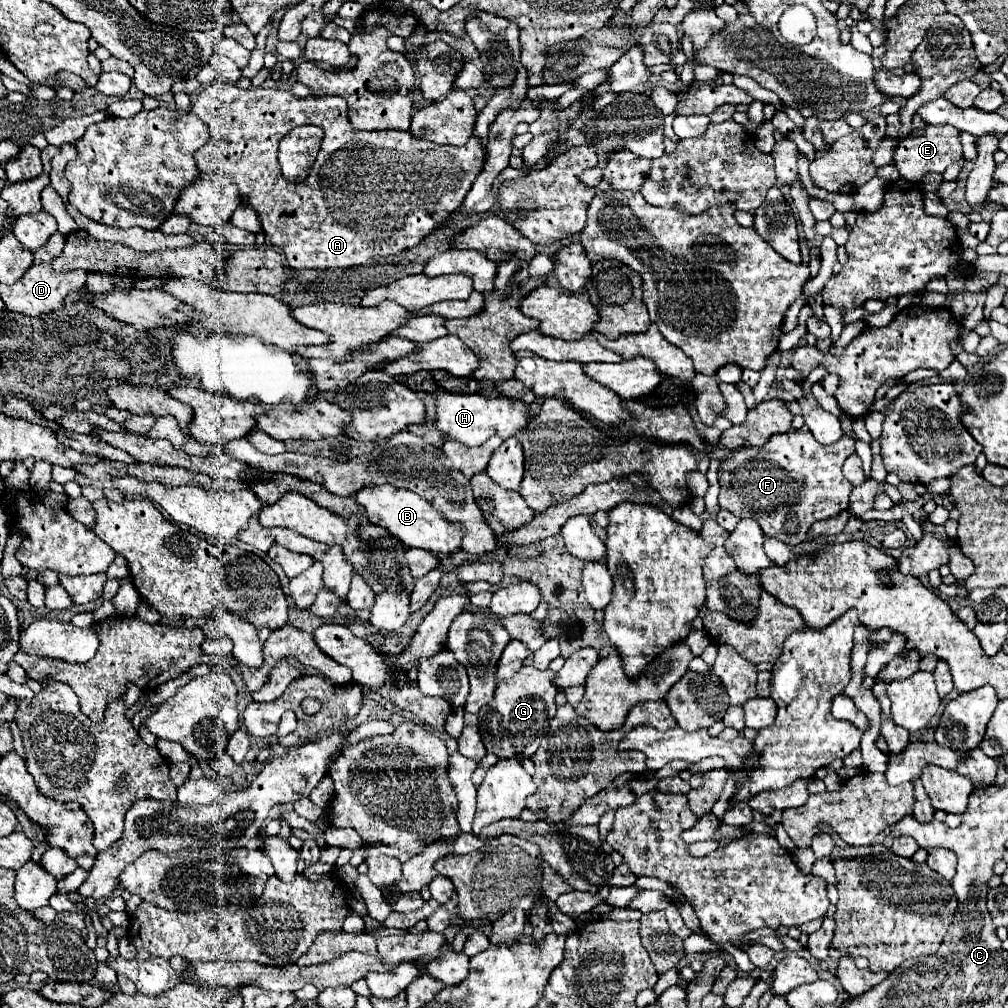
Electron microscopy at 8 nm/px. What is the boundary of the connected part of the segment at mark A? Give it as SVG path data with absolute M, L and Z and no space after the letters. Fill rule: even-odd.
M213 81L209 83L199 95L197 95L197 101L193 103L191 111L189 113L195 113L201 121L205 121L211 129L211 139L205 147L201 147L197 153L195 153L195 161L197 161L197 167L199 171L207 173L207 171L221 171L221 173L227 173L237 189L239 189L239 199L243 205L251 205L261 221L261 229L263 229L263 235L265 235L265 243L269 245L275 245L279 249L283 249L285 257L287 257L287 263L289 267L293 269L335 269L335 267L355 267L355 265L365 265L373 259L379 259L379 257L389 257L389 255L399 255L401 251L407 251L407 249L413 249L423 237L427 237L433 229L437 229L443 219L447 219L451 213L455 213L461 203L465 201L465 195L469 193L475 177L479 175L481 167L483 167L483 157L485 157L485 151L483 151L483 145L479 145L479 137L471 137L463 147L455 147L455 145L437 145L437 143L431 143L431 141L425 141L425 139L415 139L411 137L407 131L359 131L355 127L351 127L349 119L347 119L347 103L345 99L341 97L295 97L291 91L279 91L279 89L261 89L261 87L251 87L251 89L239 89L235 83L229 83L229 81ZM305 124L319 125L323 131L325 131L325 137L323 137L323 145L321 145L321 151L317 155L317 161L313 163L311 171L309 171L309 177L303 181L303 183L289 183L283 179L281 171L279 171L279 163L277 163L277 147L279 147L279 141L297 126ZM431 215L441 215L439 221L431 221Z

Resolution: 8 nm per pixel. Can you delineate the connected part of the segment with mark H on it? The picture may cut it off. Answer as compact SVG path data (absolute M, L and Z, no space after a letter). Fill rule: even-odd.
M437 389L435 393L435 421L433 425L443 431L449 439L455 439L467 447L477 447L485 443L491 435L499 435L507 439L523 429L529 421L527 405L519 399L511 397L483 397L483 393L449 393L445 389Z

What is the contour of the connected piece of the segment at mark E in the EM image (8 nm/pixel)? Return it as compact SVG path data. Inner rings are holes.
M925 125L905 137L895 149L895 167L907 181L921 181L925 173L945 173L945 169L963 157L961 131L953 125Z

